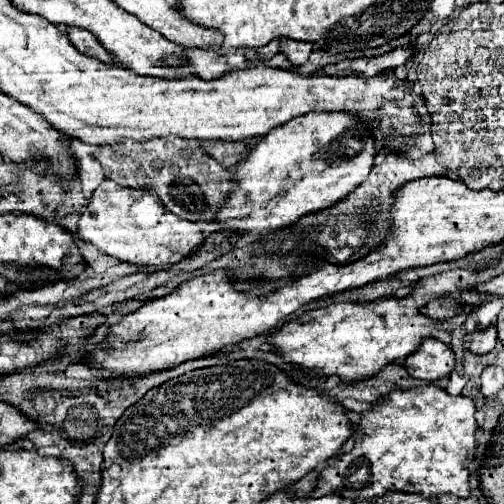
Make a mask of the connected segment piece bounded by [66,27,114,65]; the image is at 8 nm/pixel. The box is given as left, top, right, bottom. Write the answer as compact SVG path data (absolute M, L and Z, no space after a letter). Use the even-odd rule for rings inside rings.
M68 27L68 29L66 29L66 35L68 35L68 39L72 41L72 45L74 45L80 53L90 55L90 57L96 57L96 59L100 59L102 63L110 63L110 65L114 63L112 53L108 53L108 51L96 41L96 37L92 37L92 33L88 33L86 29Z

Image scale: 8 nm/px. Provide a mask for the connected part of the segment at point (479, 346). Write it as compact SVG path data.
M490 325L486 329L478 329L478 331L468 333L466 339L464 339L464 345L466 345L468 351L484 355L484 353L488 353L488 351L494 349L496 341L498 341L498 331L496 331L494 325Z

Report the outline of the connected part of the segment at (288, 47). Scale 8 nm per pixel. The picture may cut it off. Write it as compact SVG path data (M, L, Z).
M280 39L280 51L290 59L292 65L302 65L308 61L308 55L312 53L314 45L308 41L292 41L292 39Z

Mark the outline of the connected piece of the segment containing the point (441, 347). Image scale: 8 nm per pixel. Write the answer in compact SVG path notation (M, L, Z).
M432 337L424 341L424 345L420 345L420 349L412 353L404 363L412 377L426 381L448 377L454 371L454 365L456 365L454 351L446 343Z

